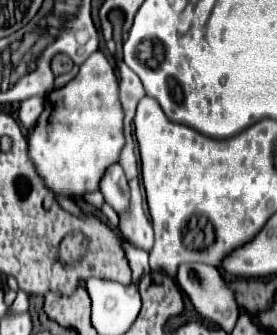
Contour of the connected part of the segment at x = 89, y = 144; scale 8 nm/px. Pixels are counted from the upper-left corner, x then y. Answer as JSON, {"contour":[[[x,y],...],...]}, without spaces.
{"contour":[[[97,50],[81,64],[79,74],[67,86],[47,96],[37,128],[29,134],[29,158],[43,176],[45,186],[55,194],[81,196],[83,192],[97,190],[103,172],[119,162],[123,144],[123,110],[115,68]]]}

